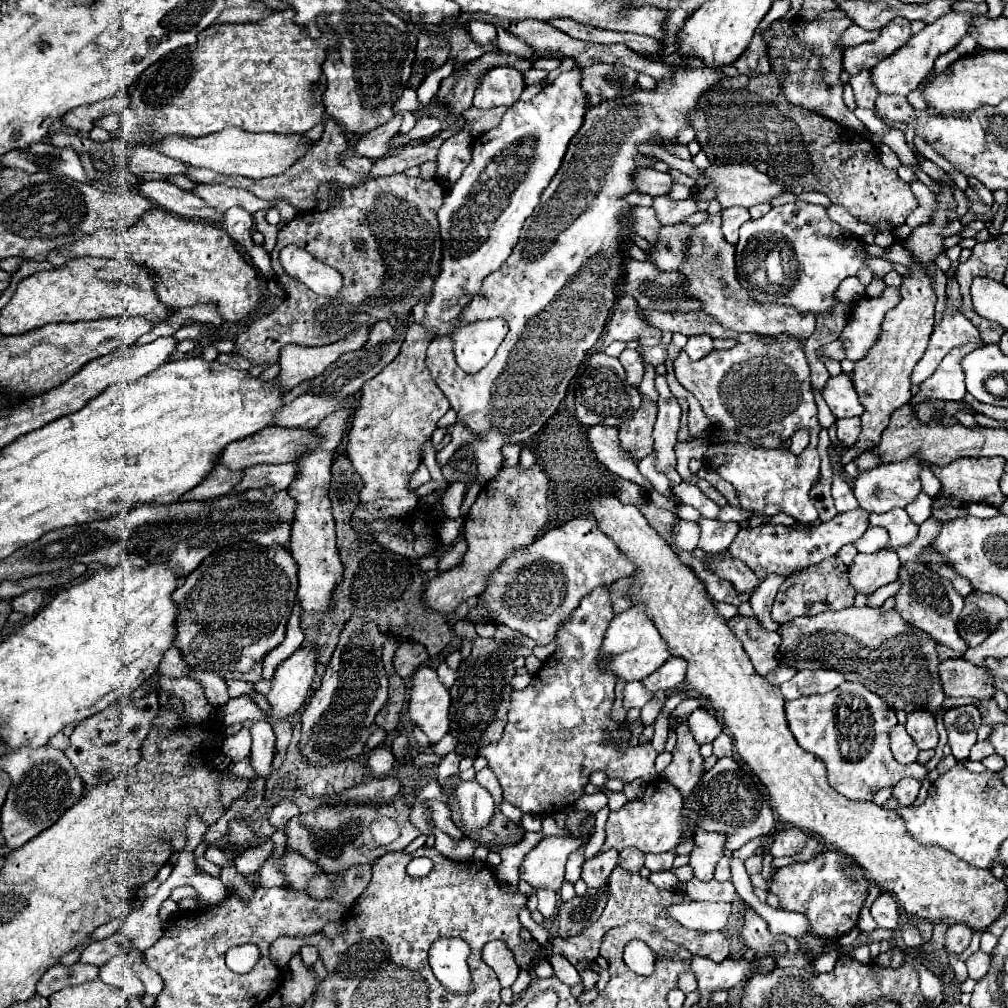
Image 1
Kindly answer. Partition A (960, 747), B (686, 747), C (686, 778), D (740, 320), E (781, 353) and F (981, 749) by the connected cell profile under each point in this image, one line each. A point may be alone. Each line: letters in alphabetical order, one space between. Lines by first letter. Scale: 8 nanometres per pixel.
A
B C
D
E
F

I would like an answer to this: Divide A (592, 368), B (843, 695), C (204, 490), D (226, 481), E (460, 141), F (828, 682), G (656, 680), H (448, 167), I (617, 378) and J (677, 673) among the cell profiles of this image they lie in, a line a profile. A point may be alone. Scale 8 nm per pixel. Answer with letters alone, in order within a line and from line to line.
A I
B
C D
E H
F
G J

